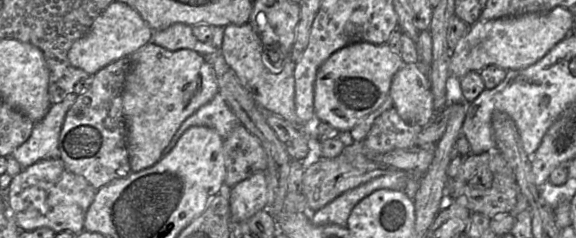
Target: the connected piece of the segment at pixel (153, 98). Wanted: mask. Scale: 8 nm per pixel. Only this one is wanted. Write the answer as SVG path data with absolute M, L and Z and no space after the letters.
M152 42L130 55L122 107L131 172L156 164L181 124L219 92L212 66L189 49L170 51Z

